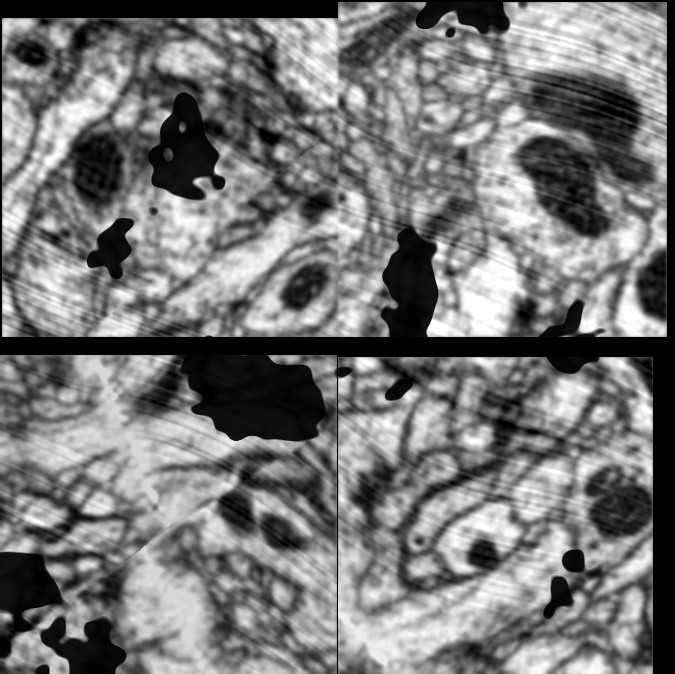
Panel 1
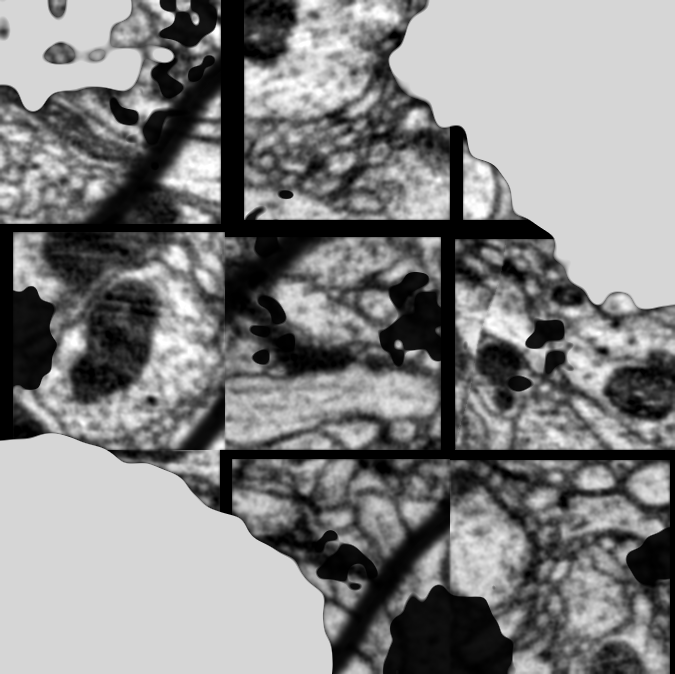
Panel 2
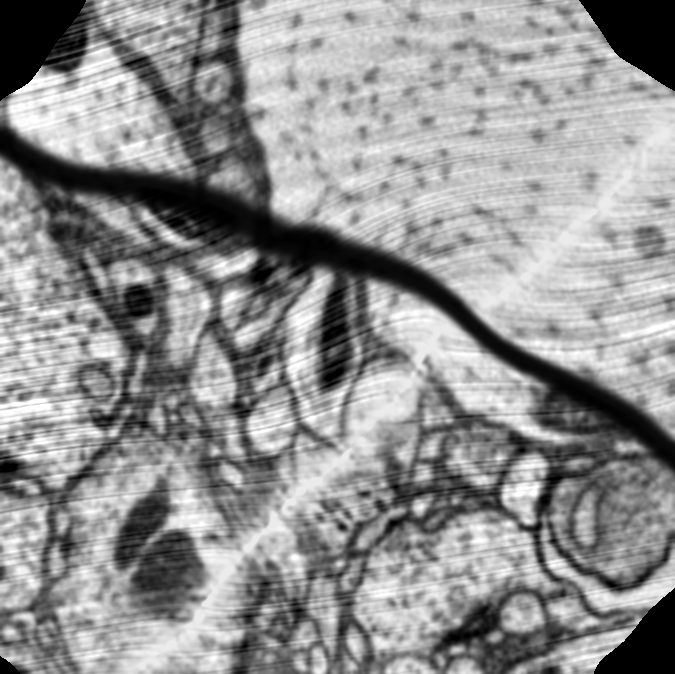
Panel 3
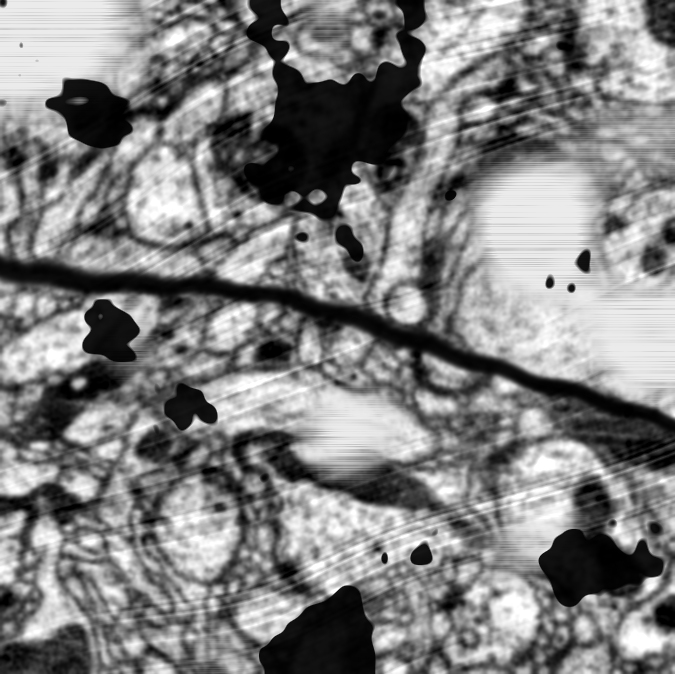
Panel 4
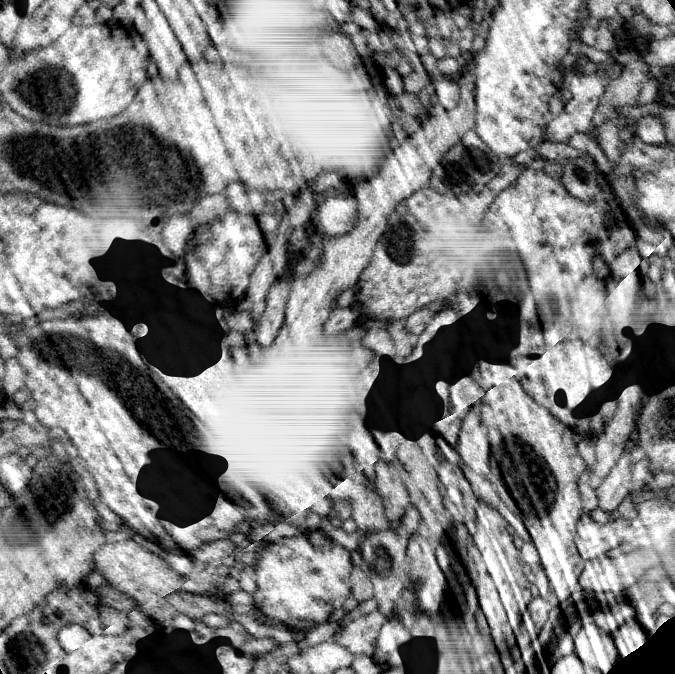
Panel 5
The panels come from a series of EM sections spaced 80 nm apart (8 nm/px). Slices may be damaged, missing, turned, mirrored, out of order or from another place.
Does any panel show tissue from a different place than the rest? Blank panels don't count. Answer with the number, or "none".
3

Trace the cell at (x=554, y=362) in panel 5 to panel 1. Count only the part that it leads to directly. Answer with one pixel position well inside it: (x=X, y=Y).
(x=476, y=543)

